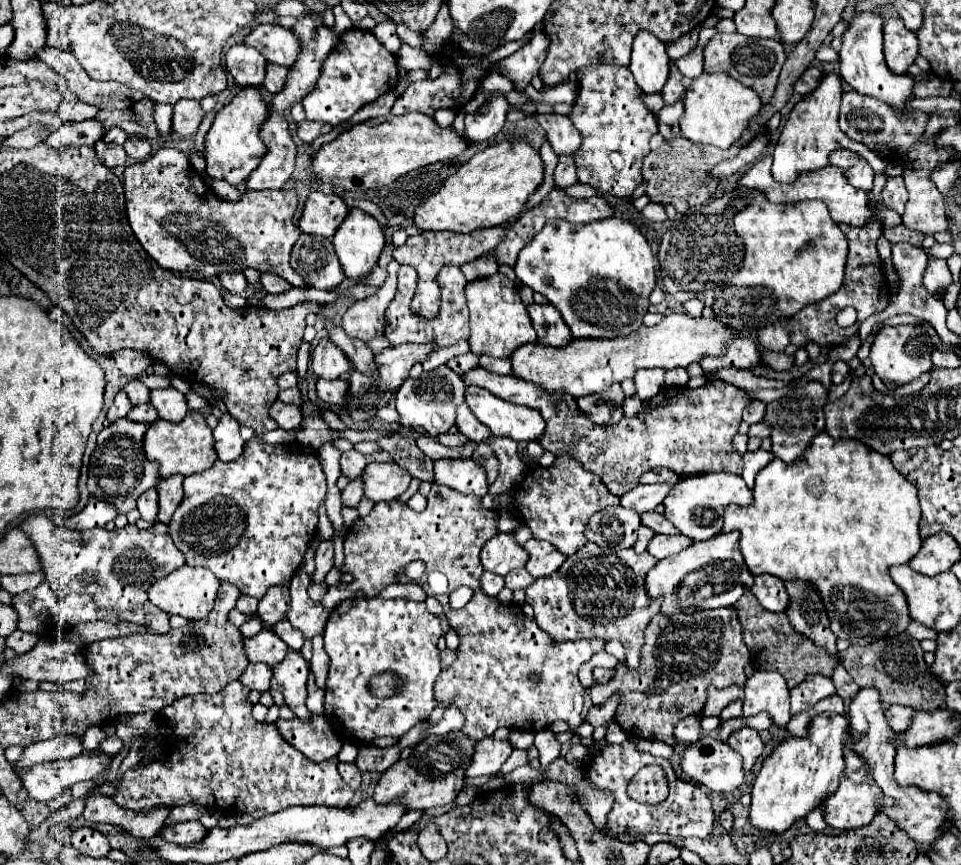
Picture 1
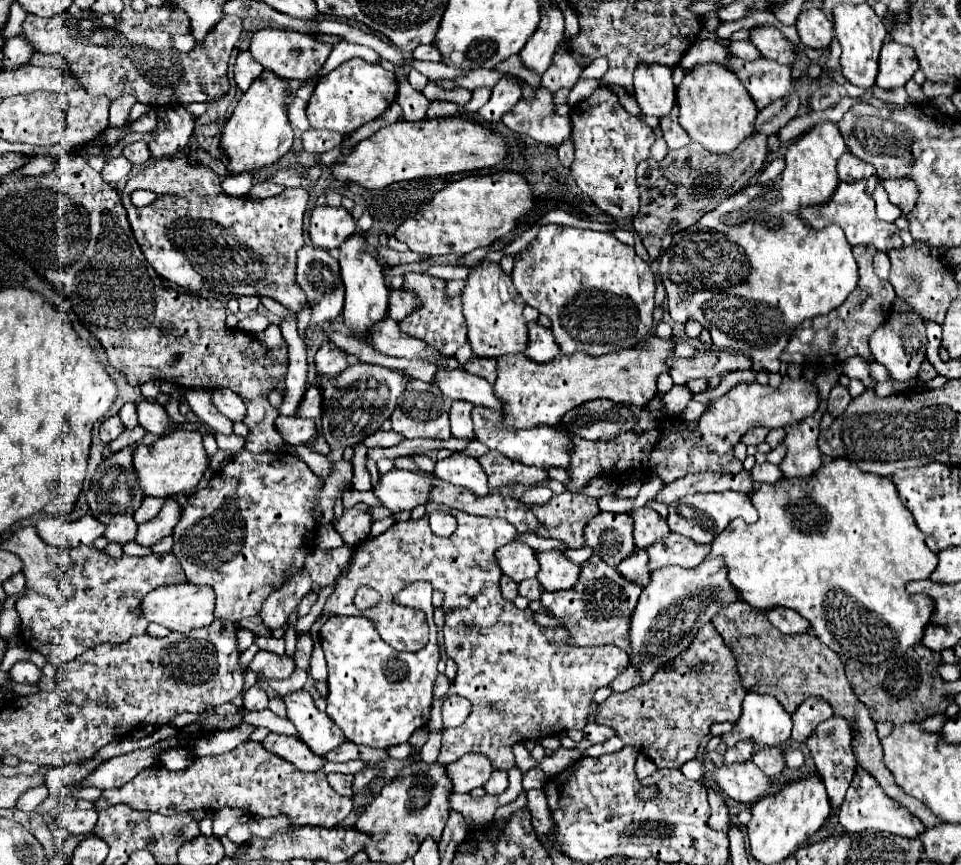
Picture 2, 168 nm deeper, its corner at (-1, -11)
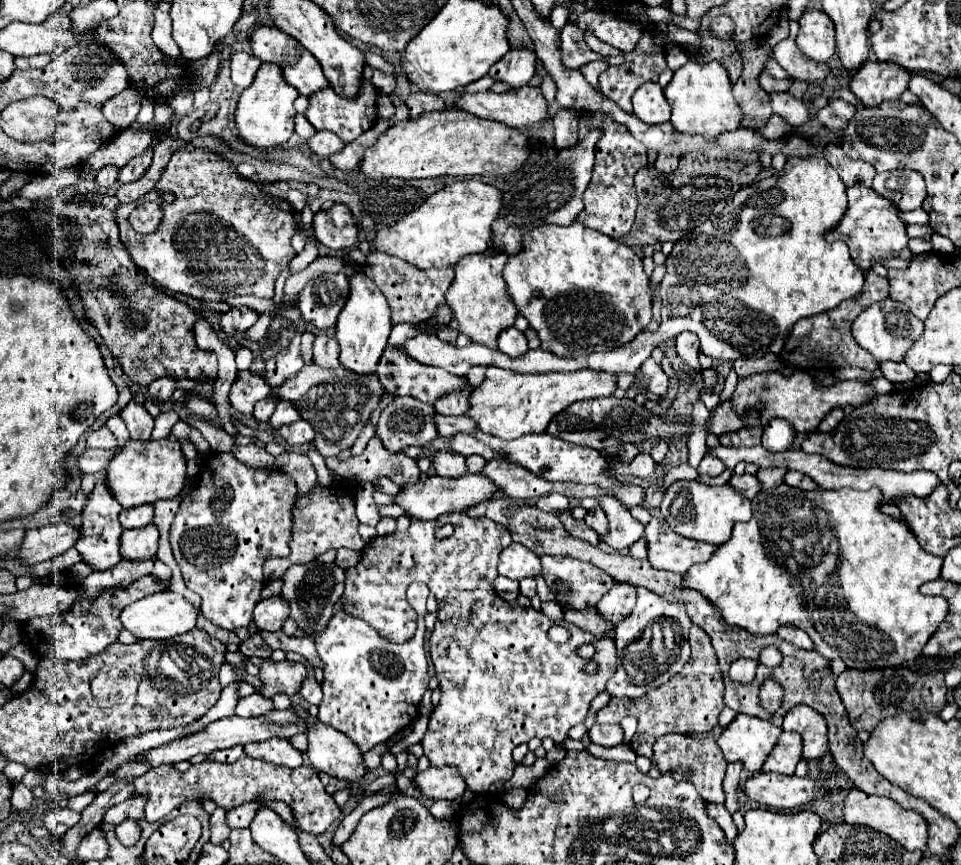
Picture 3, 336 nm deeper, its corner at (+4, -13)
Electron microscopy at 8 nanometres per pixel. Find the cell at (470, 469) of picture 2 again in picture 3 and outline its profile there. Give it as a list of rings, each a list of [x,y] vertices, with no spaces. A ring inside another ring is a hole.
[[[439,450],[435,452],[433,460],[431,460],[435,472],[441,478],[459,478],[463,474],[467,474],[467,464],[465,464],[465,456],[451,452],[451,450]]]

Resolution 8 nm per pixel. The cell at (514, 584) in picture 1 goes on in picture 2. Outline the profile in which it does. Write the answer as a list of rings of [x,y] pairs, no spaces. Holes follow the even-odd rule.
[[[530,578],[530,580],[522,580],[520,582],[520,596],[528,598],[528,600],[540,600],[540,594],[542,594],[542,584],[536,580],[536,578]]]

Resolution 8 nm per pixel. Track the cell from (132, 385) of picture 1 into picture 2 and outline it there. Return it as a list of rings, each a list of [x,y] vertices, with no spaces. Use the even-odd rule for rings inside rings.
[[[134,402],[124,404],[124,406],[120,408],[118,416],[120,416],[120,420],[122,420],[122,424],[124,424],[126,428],[138,426],[138,416],[136,416],[136,404],[134,404]]]

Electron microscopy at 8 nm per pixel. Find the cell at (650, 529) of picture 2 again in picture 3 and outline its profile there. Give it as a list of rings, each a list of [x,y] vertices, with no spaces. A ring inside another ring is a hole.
[[[601,496],[601,508],[609,518],[609,536],[601,538],[617,550],[627,550],[643,536],[643,524],[631,516],[631,512],[619,504],[613,496]]]

